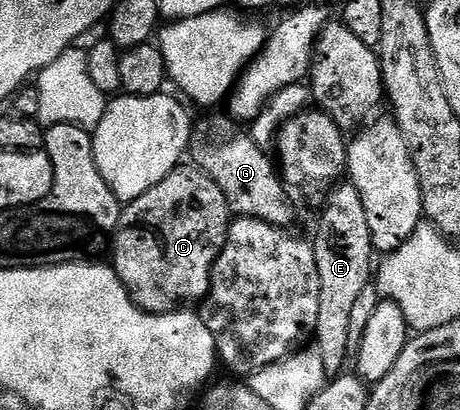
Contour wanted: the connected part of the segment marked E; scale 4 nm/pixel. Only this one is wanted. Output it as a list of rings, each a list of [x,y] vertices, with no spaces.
[[[351,184],[343,185],[337,185],[327,195],[328,203],[325,204],[324,211],[316,222],[316,235],[311,235],[310,238],[320,285],[318,308],[314,319],[314,330],[316,326],[314,349],[320,356],[324,370],[332,376],[339,375],[345,369],[344,357],[347,354],[349,357],[350,354],[348,338],[350,338],[351,308],[364,286],[369,285],[374,274],[372,237],[366,224],[366,212],[362,208],[362,200]]]

